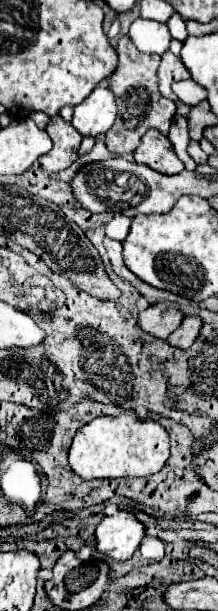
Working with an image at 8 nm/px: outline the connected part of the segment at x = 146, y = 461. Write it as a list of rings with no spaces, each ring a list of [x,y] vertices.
[[[123,413],[119,417],[101,415],[85,423],[73,437],[69,465],[83,479],[145,477],[157,473],[165,465],[169,447],[169,431],[155,419],[137,419],[133,413]]]

